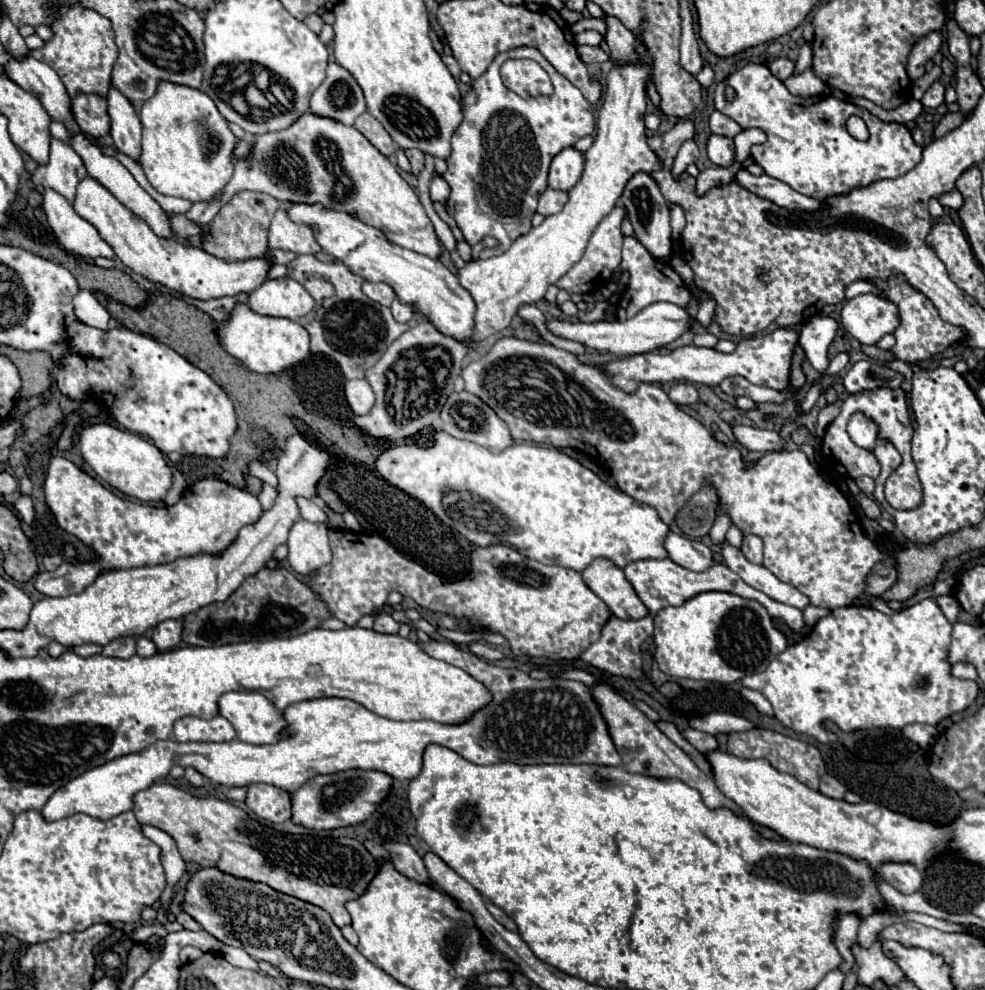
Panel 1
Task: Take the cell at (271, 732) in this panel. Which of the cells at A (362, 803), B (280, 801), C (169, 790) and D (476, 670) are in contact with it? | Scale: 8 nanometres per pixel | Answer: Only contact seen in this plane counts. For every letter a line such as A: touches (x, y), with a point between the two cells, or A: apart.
A: apart
B: apart
C: apart
D: touches (259, 744)

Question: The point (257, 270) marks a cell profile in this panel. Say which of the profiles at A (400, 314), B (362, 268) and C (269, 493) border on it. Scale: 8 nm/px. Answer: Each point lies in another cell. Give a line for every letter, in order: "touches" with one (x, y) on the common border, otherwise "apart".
A: apart
B: apart
C: apart

